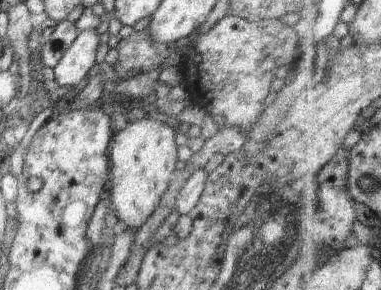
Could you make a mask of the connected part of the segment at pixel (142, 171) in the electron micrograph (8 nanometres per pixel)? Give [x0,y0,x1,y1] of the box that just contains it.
[108,116,177,229]

